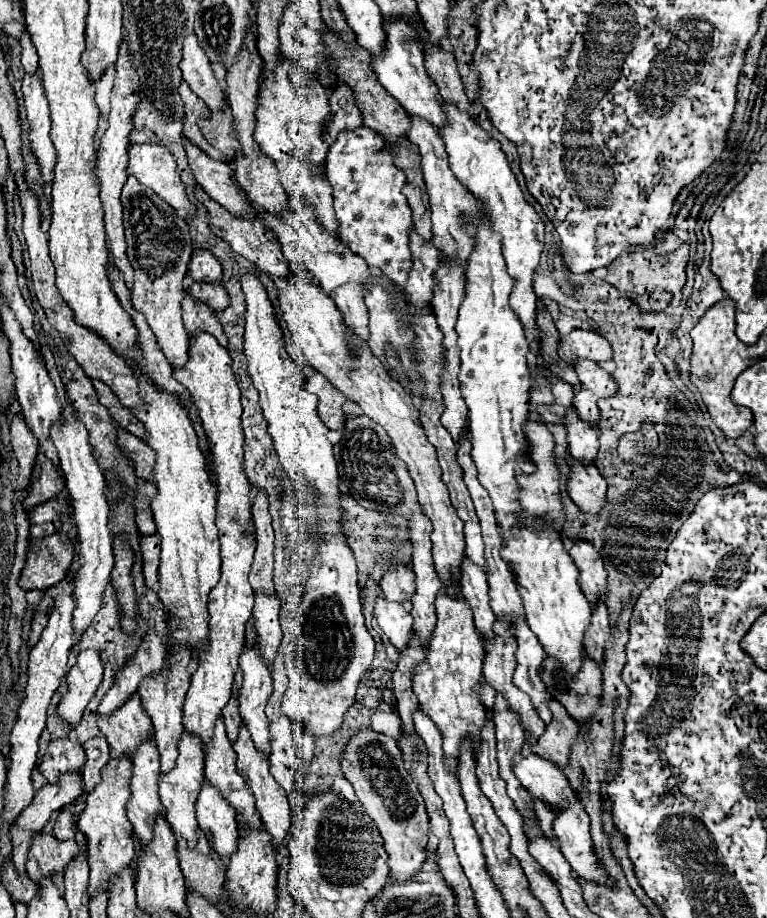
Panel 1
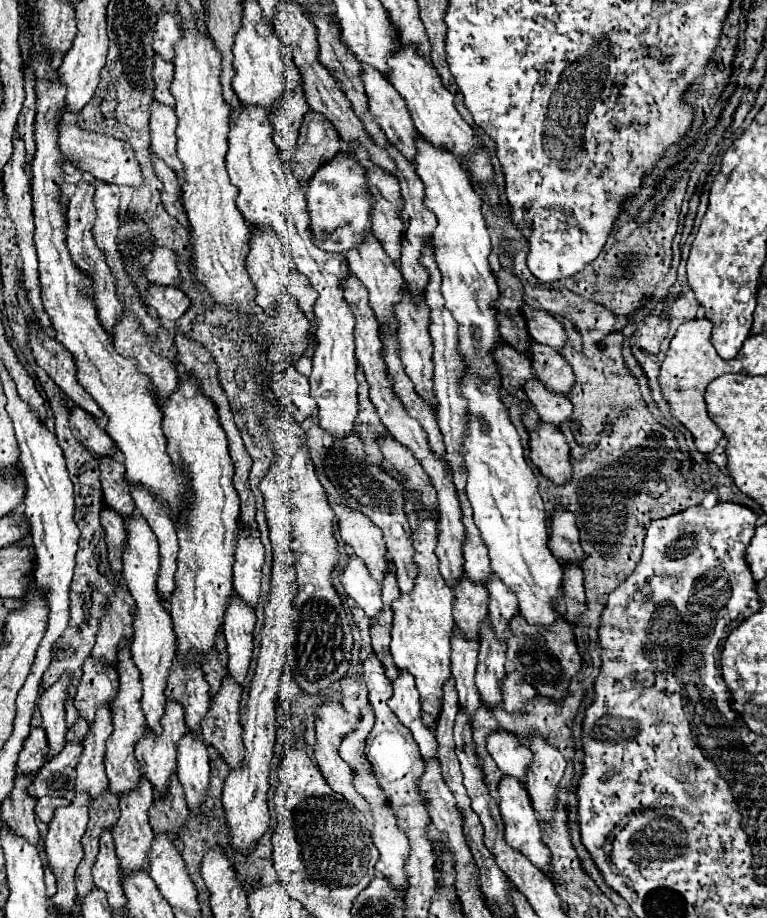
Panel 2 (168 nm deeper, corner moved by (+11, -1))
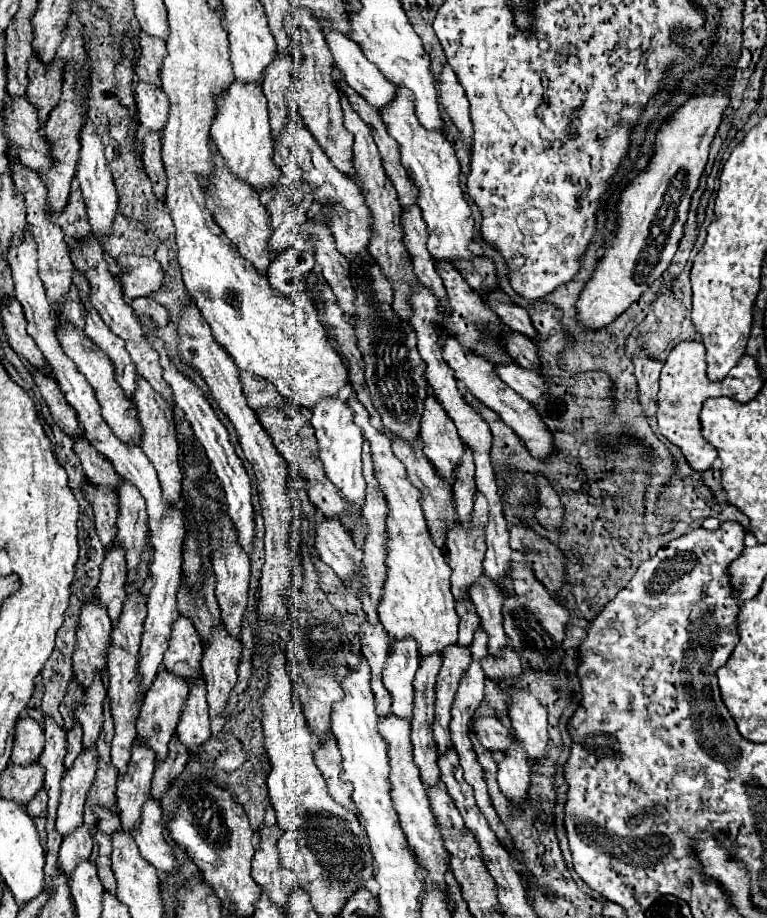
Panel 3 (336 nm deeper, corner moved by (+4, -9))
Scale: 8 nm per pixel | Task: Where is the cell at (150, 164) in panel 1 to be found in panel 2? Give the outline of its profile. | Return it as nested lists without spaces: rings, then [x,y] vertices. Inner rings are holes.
[[[66,116],[58,122],[58,148],[60,152],[64,152],[68,162],[72,162],[78,170],[92,174],[96,180],[118,186],[132,186],[132,188],[138,188],[142,184],[140,166],[136,162],[132,148],[126,142],[98,132],[86,132],[78,128],[78,124],[72,124],[72,120],[68,120]]]

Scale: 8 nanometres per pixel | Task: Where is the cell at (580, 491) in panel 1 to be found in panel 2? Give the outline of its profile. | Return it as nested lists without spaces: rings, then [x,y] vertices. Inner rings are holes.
[[[534,408],[524,410],[522,422],[524,428],[530,432],[528,444],[530,444],[530,460],[534,462],[534,466],[554,484],[568,482],[572,474],[572,464],[568,454],[570,448],[564,440],[564,434],[556,426],[540,422]]]

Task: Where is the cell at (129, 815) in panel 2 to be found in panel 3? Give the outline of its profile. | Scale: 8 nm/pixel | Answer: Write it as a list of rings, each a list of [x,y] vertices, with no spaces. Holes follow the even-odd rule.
[[[135,740],[127,778],[117,778],[117,806],[121,810],[121,826],[133,834],[141,820],[141,808],[149,800],[151,780],[155,772],[155,754]]]

